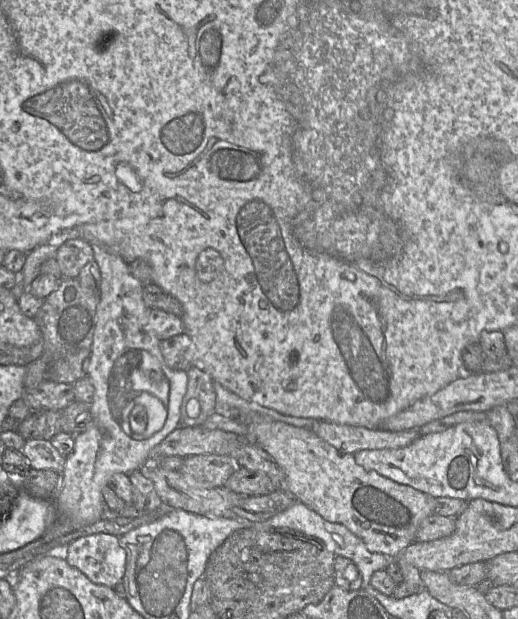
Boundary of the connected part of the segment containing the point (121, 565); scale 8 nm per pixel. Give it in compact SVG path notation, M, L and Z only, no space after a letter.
M116 535L81 536L67 545L65 559L95 584L115 589L124 576L126 552Z

